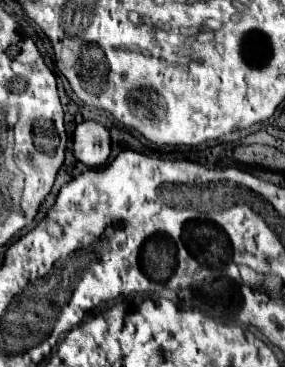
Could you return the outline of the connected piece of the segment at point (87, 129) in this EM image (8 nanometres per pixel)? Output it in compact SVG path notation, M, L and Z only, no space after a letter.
M83 121L75 127L73 139L75 139L73 151L77 159L83 161L85 165L95 167L107 161L111 153L111 135L107 127L95 121Z

